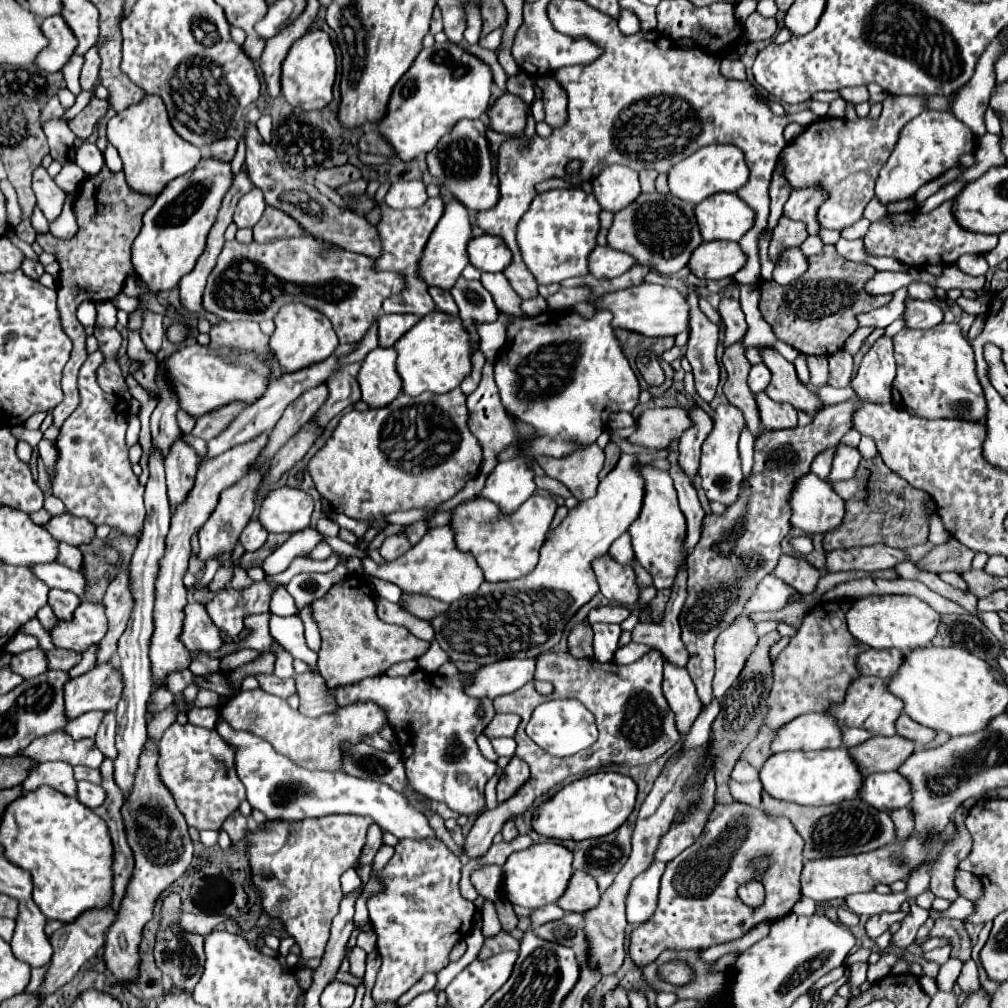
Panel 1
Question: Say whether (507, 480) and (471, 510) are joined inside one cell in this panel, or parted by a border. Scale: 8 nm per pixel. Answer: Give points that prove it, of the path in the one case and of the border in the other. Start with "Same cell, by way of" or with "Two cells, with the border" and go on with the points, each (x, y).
Two cells, with the border (478, 497), (495, 503), (501, 516), (510, 516), (535, 494)

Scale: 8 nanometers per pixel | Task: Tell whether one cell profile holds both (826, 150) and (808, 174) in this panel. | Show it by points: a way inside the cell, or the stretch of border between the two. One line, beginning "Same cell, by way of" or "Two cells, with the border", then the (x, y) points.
Same cell, by way of (817, 154)

